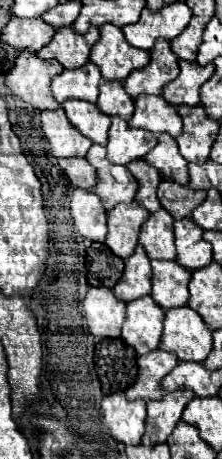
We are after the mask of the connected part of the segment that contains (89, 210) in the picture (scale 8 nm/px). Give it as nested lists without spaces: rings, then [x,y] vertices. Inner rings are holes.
[[[75,188],[71,194],[69,210],[71,210],[71,218],[73,218],[75,228],[83,238],[87,238],[91,242],[105,240],[107,214],[105,214],[105,208],[103,208],[99,196],[95,196],[93,192]]]

